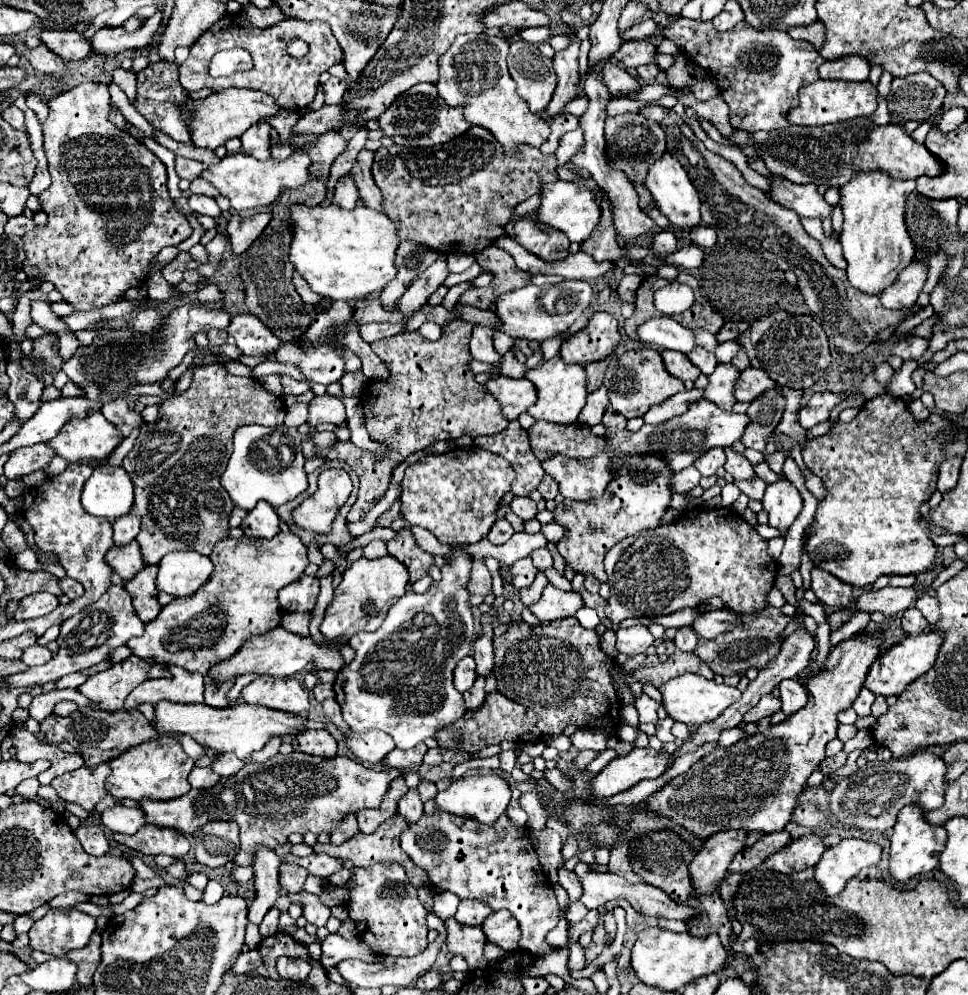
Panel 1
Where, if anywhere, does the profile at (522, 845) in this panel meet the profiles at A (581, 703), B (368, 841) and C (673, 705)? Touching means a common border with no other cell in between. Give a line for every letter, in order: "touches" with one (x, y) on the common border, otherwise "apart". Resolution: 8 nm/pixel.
A: apart
B: touches (411, 858)
C: apart

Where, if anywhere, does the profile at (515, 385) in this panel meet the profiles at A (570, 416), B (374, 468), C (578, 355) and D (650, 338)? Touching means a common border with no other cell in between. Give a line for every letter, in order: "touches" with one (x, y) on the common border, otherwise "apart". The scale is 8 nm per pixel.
A: touches (536, 390)
B: touches (498, 402)
C: apart
D: apart

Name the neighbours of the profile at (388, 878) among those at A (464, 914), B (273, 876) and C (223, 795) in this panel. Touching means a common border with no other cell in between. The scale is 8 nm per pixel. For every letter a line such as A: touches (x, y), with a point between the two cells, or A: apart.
A: apart
B: apart
C: apart

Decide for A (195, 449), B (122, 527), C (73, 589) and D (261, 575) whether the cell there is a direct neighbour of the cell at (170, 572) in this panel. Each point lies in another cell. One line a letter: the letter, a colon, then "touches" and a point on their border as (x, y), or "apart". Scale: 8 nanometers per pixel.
A: touches (184, 550)
B: apart
C: apart
D: touches (203, 584)

